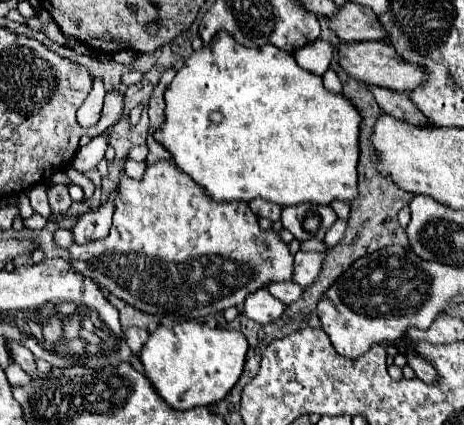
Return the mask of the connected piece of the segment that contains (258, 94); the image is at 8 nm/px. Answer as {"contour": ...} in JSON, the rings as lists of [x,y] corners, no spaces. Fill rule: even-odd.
{"contour":[[[219,32],[209,46],[203,46],[199,52],[185,62],[185,66],[177,72],[169,88],[165,90],[165,116],[167,122],[163,130],[155,134],[155,138],[173,154],[173,162],[179,170],[187,172],[197,184],[201,184],[217,202],[225,200],[241,200],[249,202],[255,198],[269,200],[279,206],[297,206],[305,202],[313,204],[331,204],[333,200],[343,200],[347,204],[357,198],[357,162],[359,162],[359,132],[361,132],[361,112],[353,106],[353,102],[345,102],[343,94],[329,92],[323,86],[323,78],[303,70],[291,52],[285,52],[273,44],[265,44],[261,48],[245,48],[237,44],[229,34]]]}

